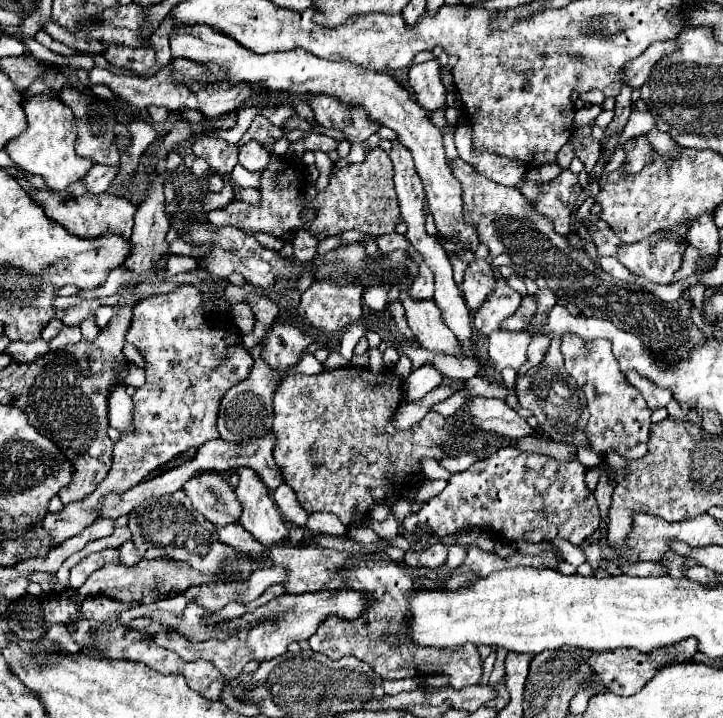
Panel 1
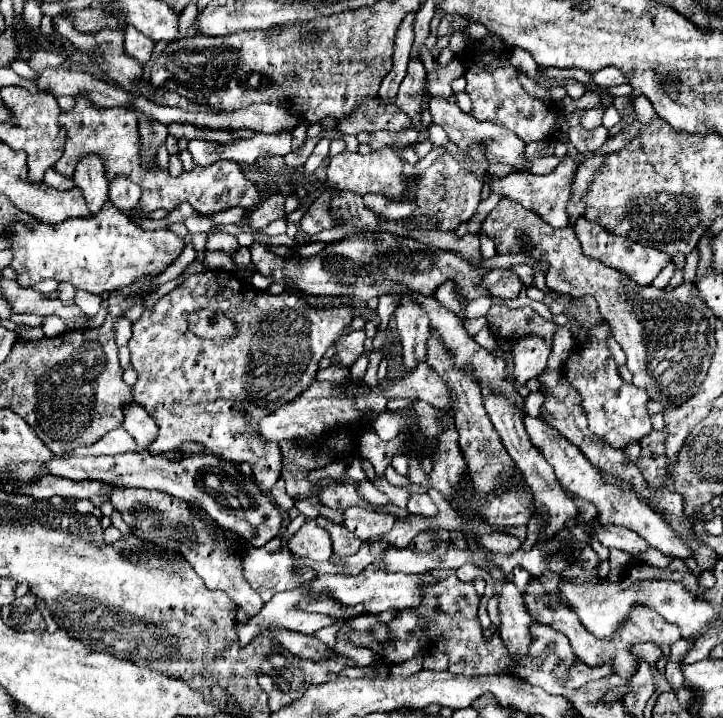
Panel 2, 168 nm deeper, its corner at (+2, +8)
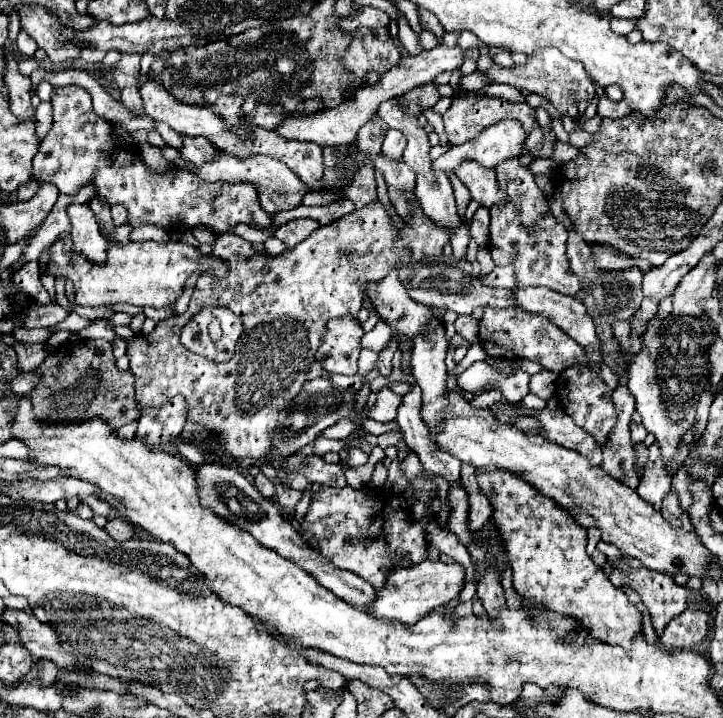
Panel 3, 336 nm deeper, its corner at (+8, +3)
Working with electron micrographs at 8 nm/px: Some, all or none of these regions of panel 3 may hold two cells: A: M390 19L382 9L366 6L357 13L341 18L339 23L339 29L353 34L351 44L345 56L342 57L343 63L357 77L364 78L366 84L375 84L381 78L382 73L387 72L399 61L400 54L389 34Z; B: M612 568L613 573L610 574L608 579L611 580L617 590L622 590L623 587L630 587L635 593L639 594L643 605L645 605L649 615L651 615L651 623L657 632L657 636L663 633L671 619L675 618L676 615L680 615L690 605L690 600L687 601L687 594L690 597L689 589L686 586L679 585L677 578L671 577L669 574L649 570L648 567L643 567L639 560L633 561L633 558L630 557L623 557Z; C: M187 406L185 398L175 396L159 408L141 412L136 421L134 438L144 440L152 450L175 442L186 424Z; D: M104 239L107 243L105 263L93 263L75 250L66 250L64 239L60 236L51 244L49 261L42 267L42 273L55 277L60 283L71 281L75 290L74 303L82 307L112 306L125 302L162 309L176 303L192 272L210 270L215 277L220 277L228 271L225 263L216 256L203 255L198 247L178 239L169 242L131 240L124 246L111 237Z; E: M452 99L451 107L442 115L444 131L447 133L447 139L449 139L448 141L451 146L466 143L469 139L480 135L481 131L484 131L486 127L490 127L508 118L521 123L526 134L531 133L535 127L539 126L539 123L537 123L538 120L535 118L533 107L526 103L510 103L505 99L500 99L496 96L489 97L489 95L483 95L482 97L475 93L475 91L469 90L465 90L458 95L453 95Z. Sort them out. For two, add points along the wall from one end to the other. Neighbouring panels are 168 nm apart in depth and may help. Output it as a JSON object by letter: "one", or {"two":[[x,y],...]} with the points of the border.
{"A":"one","B":"one","C":"one","D":"one","E":"one"}

